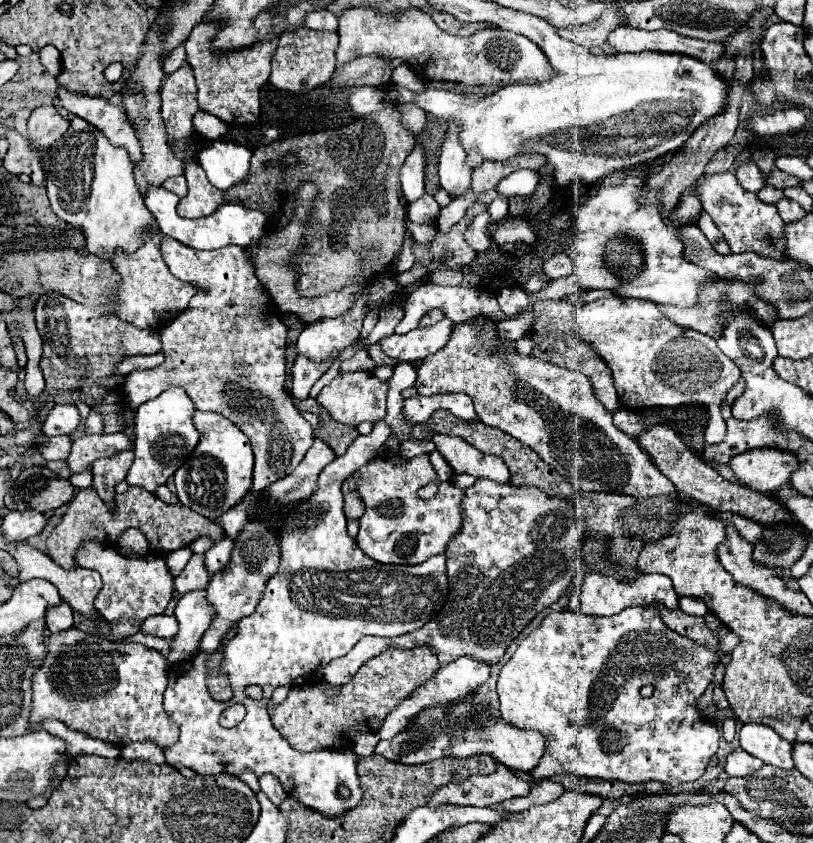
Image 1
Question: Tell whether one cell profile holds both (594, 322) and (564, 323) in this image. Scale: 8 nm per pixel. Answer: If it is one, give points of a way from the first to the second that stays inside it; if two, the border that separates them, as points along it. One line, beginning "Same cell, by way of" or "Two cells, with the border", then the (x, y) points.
Two cells, with the border (580, 306), (579, 310), (575, 312), (575, 331), (578, 337), (589, 343), (589, 346), (596, 351), (596, 355), (599, 355), (605, 361)

